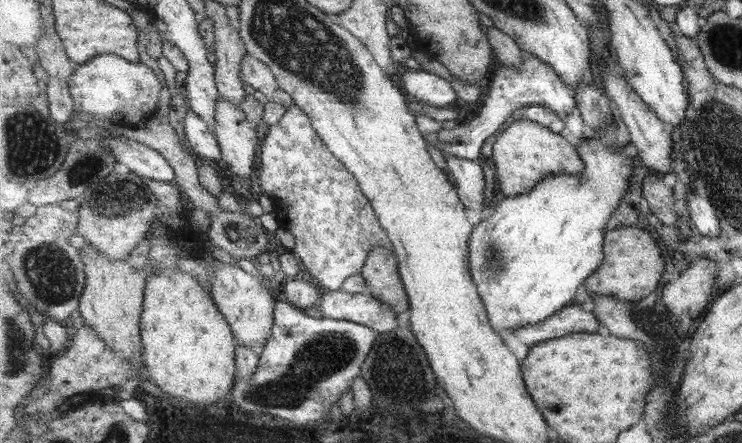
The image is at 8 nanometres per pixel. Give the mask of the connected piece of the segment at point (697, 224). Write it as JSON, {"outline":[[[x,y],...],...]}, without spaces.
{"outline":[[[698,192],[689,193],[687,209],[692,224],[703,236],[717,237],[721,234],[722,221],[715,216],[715,206]]]}

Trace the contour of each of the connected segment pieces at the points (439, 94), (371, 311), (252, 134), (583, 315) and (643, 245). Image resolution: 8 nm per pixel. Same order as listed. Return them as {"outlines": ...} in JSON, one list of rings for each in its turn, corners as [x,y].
{"outlines":[[[[411,65],[402,75],[399,87],[410,99],[422,100],[433,107],[443,107],[457,100],[458,92],[452,82]]],[[[342,288],[323,293],[318,303],[323,317],[363,324],[378,333],[399,328],[396,310],[372,294],[351,294]]],[[[218,97],[214,132],[225,157],[225,167],[241,178],[253,174],[259,134],[244,113],[241,105]]],[[[574,302],[543,322],[515,329],[513,334],[527,346],[535,346],[539,342],[561,336],[579,334],[579,332],[599,334],[601,331],[604,331],[604,327],[596,314],[586,304]]],[[[625,226],[614,228],[607,234],[609,236],[604,242],[603,265],[585,282],[590,297],[609,295],[619,297],[621,300],[640,301],[651,292],[655,292],[663,278],[665,258],[663,258],[659,242],[651,236],[649,228]]]]}

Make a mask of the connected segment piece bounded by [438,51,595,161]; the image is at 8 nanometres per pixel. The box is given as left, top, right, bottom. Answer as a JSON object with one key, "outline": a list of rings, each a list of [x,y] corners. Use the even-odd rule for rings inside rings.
{"outline":[[[524,51],[523,62],[516,67],[496,63],[492,68],[492,76],[488,87],[488,97],[482,100],[480,113],[469,122],[458,123],[450,130],[438,131],[438,144],[443,151],[453,153],[455,156],[467,160],[479,161],[481,148],[487,140],[494,138],[502,126],[513,116],[518,108],[529,105],[545,105],[556,110],[566,122],[565,136],[573,144],[579,144],[584,138],[595,134],[594,128],[587,124],[575,100],[575,89],[569,86],[556,70],[540,60],[535,54]]]}

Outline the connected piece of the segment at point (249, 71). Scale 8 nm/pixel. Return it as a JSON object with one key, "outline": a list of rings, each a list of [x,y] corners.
{"outline":[[[250,54],[242,60],[241,78],[243,82],[251,85],[269,98],[280,88],[279,81],[269,66]]]}

